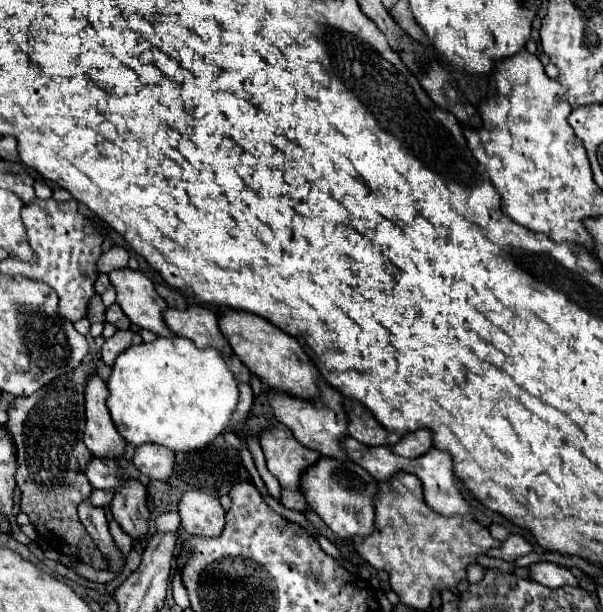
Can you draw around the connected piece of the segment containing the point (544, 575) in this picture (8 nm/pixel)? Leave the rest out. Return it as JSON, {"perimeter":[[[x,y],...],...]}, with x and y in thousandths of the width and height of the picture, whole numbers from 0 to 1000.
{"perimeter":[[[882,920],[876,926],[876,936],[889,953],[905,956],[912,962],[935,959],[935,956],[949,956],[949,959],[955,956],[959,959],[959,946],[939,926],[929,926],[919,920]]]}

